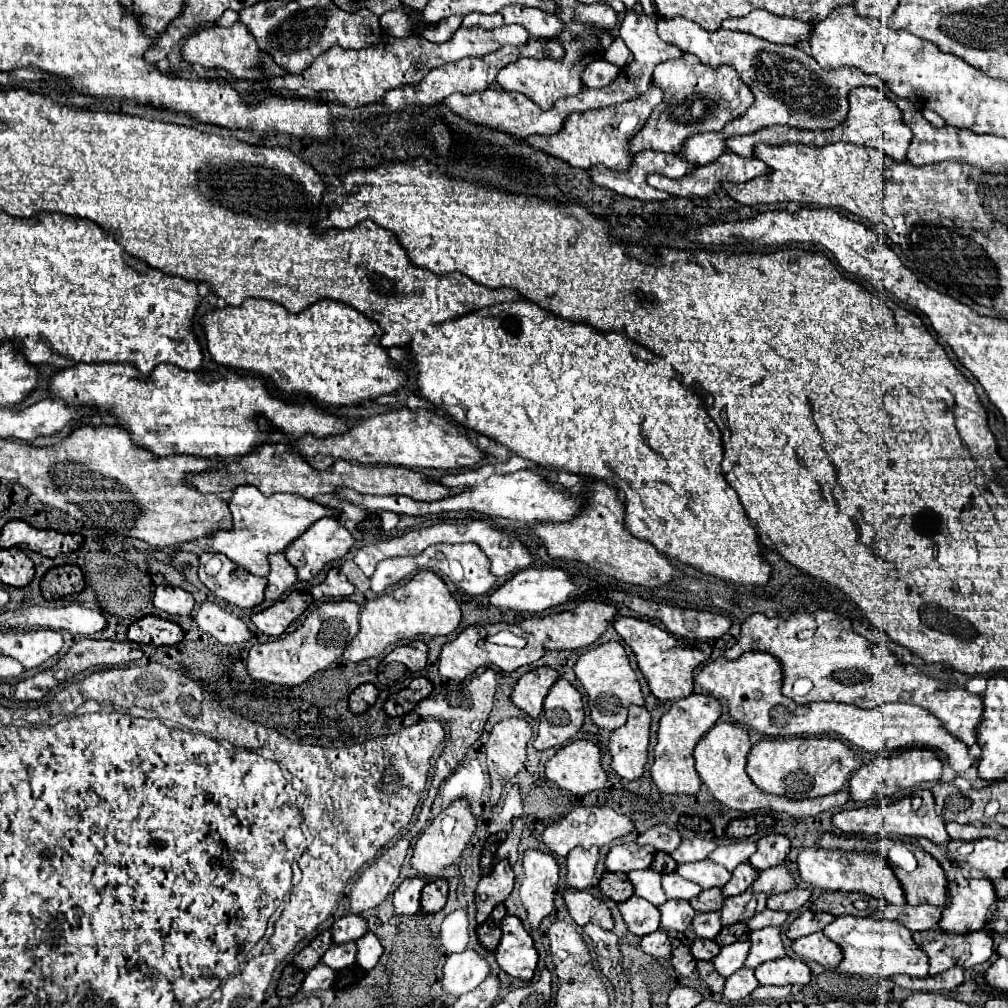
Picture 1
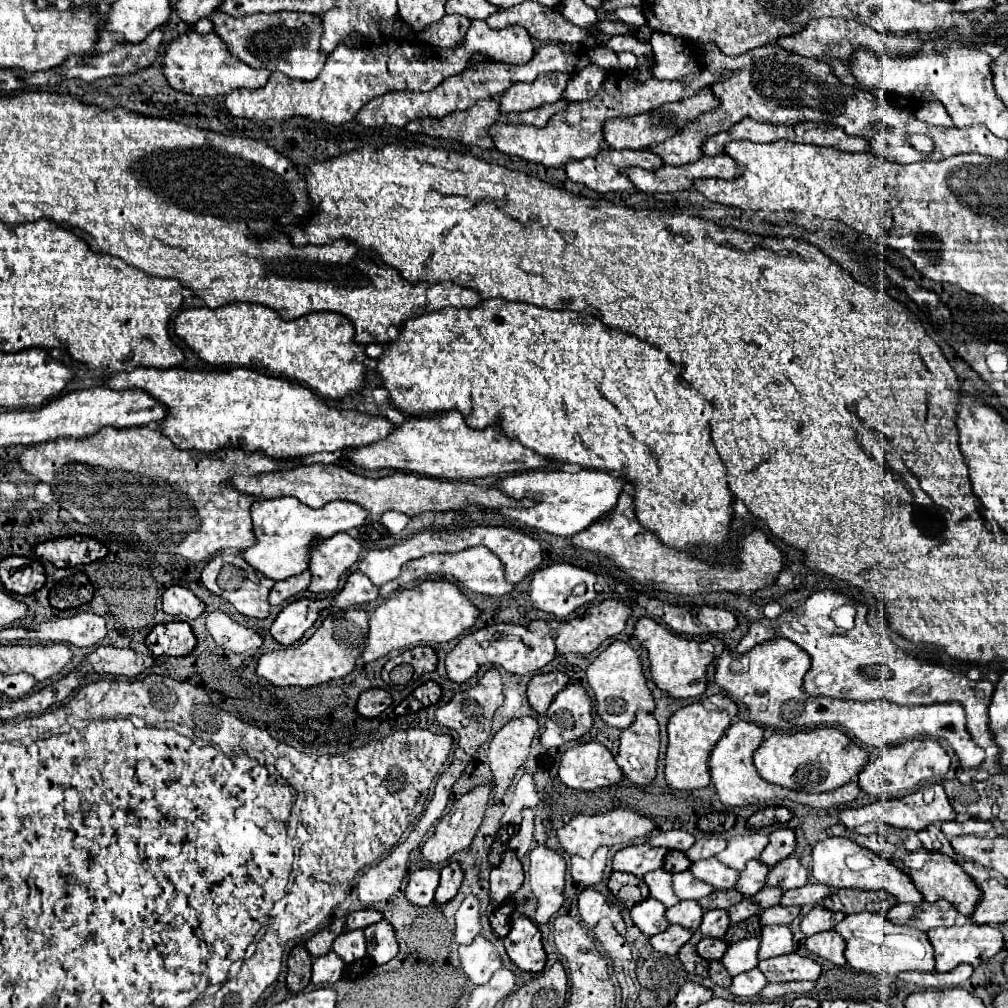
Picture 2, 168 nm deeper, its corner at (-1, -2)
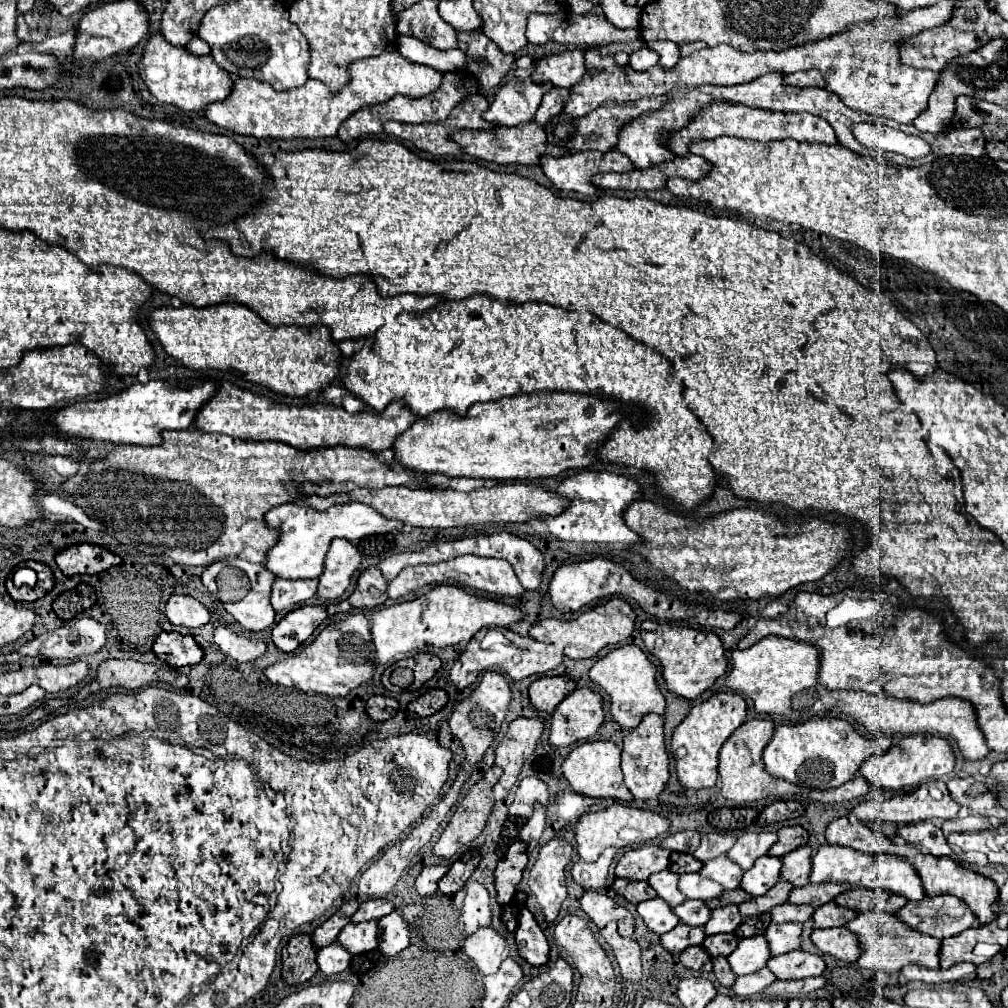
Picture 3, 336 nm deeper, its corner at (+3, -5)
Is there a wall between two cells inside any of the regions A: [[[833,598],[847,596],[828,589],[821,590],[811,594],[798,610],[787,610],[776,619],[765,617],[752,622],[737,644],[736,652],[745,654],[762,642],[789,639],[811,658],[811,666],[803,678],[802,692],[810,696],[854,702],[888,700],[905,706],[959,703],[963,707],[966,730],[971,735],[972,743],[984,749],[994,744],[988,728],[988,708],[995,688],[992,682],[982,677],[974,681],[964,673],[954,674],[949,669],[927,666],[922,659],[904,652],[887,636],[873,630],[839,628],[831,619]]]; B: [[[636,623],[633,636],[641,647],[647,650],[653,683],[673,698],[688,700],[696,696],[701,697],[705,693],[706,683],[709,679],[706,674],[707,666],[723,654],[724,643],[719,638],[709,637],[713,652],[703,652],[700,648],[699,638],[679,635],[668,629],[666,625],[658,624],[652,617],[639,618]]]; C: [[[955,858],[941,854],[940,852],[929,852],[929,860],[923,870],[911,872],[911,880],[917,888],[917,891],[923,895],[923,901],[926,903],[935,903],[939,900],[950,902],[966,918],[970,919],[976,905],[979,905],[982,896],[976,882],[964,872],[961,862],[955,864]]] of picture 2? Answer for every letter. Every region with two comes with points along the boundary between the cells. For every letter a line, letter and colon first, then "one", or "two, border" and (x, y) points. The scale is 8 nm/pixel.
A: one
B: one
C: one

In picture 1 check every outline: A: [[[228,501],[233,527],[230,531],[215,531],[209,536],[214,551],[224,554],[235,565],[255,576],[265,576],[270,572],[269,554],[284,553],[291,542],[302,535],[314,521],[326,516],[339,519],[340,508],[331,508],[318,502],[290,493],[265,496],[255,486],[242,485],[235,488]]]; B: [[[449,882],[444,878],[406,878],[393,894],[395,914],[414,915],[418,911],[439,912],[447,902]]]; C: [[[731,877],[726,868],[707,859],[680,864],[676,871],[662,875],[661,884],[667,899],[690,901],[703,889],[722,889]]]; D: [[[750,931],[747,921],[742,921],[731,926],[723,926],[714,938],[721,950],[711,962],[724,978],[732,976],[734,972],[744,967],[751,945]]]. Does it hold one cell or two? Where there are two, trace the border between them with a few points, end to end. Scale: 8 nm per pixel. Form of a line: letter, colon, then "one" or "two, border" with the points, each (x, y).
A: one
B: two, border (428, 879), (420, 893), (421, 910)
C: two, border (674, 871), (698, 883), (703, 888)
D: two, border (748, 940), (735, 941), (721, 947)

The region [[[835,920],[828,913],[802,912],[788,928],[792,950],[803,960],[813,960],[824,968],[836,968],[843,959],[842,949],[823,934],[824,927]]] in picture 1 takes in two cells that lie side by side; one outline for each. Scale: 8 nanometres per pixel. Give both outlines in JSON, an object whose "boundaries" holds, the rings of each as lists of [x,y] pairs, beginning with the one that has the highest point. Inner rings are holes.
{"boundaries":[[[[806,910],[806,912],[802,912],[798,918],[790,924],[786,936],[792,941],[803,938],[809,934],[814,934],[814,932],[823,931],[824,927],[828,926],[833,920],[835,920],[834,915]]],[[[823,931],[793,940],[791,947],[797,957],[803,960],[813,960],[827,969],[836,968],[843,959],[840,946],[829,940]]]]}

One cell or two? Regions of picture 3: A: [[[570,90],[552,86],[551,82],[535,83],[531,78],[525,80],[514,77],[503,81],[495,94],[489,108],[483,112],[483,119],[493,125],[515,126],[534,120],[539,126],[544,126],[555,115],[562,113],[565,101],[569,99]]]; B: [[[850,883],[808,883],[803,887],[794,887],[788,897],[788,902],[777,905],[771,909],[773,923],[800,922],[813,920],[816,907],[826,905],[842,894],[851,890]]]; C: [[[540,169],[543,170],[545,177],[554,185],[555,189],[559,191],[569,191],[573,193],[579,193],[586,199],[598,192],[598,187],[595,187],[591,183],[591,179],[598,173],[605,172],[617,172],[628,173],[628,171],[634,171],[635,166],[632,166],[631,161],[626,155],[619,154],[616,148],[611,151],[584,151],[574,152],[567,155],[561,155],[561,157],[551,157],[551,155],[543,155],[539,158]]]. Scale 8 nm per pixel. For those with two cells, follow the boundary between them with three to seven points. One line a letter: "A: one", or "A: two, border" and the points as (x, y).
A: two, border (552, 87), (542, 96), (534, 112), (534, 119)
B: two, border (787, 902), (807, 903), (815, 907)
C: one

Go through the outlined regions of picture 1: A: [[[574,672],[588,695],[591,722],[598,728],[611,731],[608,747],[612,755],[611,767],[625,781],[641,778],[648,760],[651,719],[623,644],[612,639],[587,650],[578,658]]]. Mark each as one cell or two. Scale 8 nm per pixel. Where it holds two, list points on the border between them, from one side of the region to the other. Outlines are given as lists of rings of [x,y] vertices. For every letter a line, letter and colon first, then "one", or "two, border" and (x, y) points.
A: two, border (644, 706), (633, 705), (628, 710), (626, 720), (611, 731)

